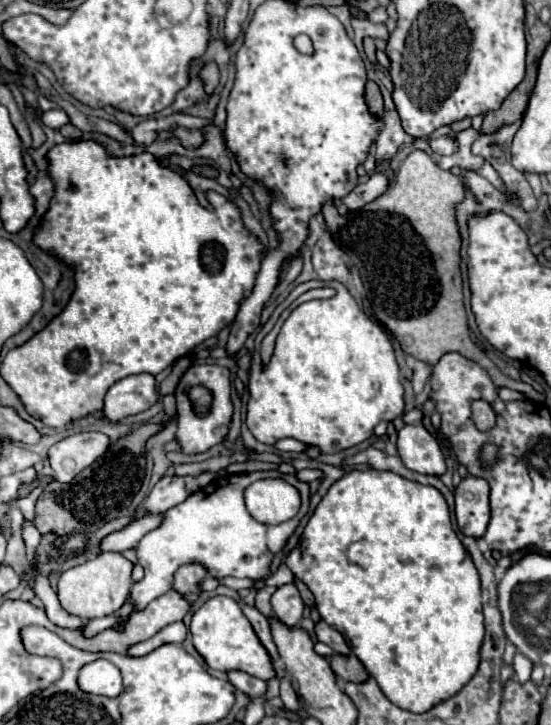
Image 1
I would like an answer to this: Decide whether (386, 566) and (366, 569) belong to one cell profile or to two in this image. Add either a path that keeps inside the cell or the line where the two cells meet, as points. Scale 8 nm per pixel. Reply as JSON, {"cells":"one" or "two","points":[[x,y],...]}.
{"cells":"one","points":[[376,567]]}

